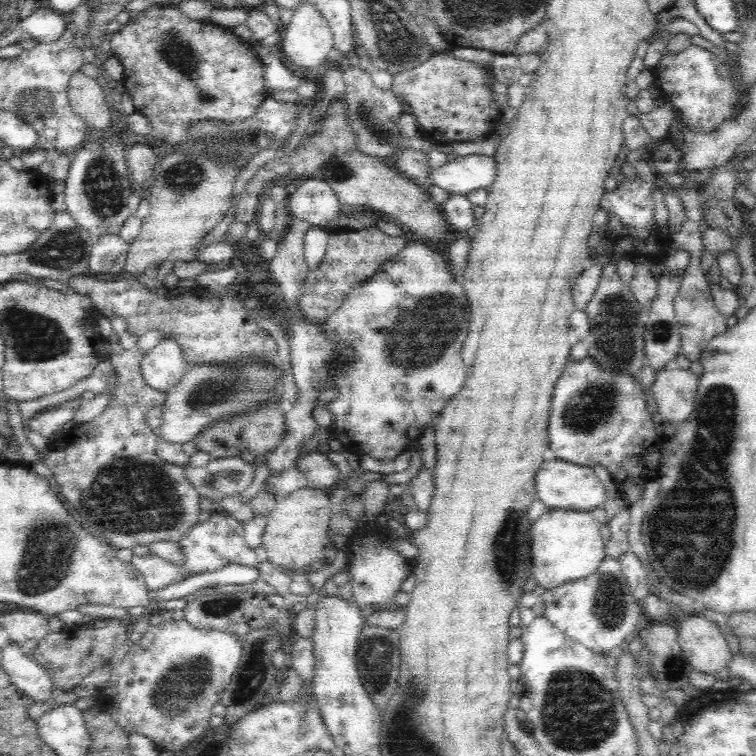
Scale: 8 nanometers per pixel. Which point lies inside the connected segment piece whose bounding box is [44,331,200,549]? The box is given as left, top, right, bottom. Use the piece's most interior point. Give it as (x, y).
(107, 469)

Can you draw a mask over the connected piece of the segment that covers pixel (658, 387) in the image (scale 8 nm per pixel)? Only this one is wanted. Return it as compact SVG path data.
M674 363L655 374L651 395L663 422L684 422L693 412L699 376Z

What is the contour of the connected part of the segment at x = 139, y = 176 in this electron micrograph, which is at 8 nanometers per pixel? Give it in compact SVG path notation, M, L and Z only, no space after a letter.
M136 142L127 148L125 157L132 182L150 185L160 160L160 157L152 151L152 143Z

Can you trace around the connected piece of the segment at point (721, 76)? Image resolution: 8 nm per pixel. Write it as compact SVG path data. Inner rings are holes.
M694 45L678 54L666 49L662 60L652 69L653 84L661 90L663 98L670 98L677 114L694 131L712 132L736 117L740 102L738 81L727 61L712 52Z

